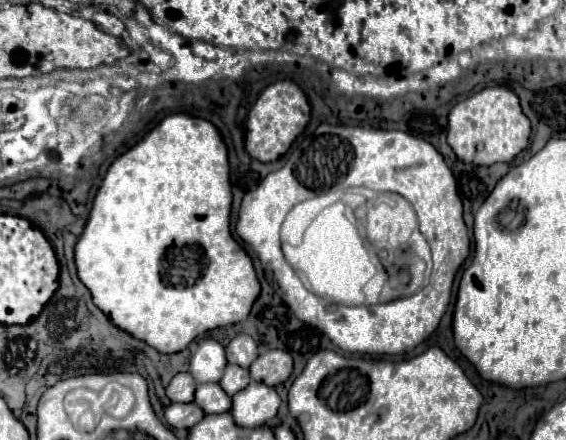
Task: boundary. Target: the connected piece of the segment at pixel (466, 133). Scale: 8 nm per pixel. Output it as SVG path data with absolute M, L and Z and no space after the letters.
M487 87L463 101L459 101L449 113L447 143L455 151L457 159L473 165L509 163L529 143L531 123L523 115L519 99L507 87Z

